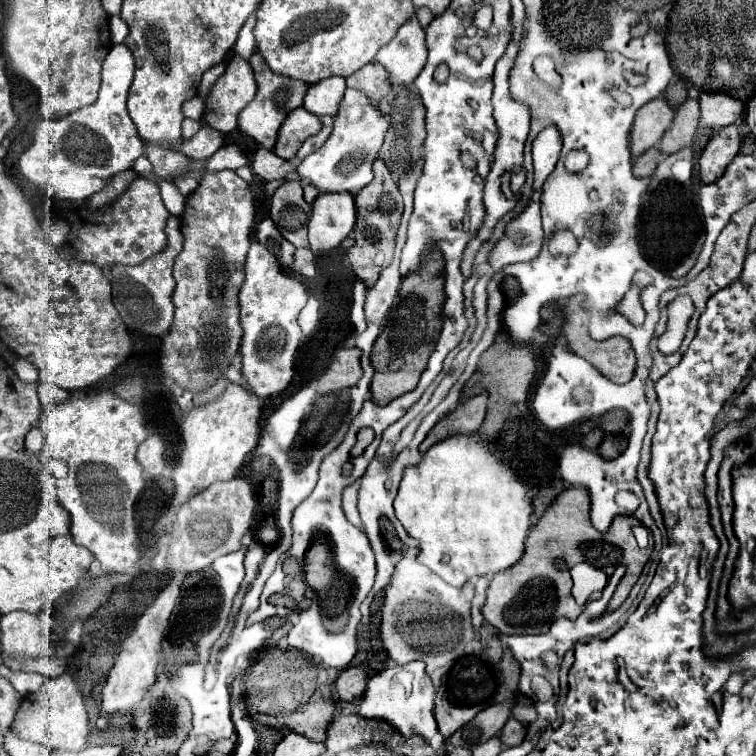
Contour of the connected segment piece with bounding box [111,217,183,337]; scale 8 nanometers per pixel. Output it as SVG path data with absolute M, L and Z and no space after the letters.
M169 217L169 223L165 229L167 235L167 249L153 255L151 259L145 259L141 265L135 267L113 267L111 269L111 281L113 285L113 303L123 319L123 323L137 333L163 337L167 329L173 323L175 305L171 303L171 295L175 289L175 279L171 277L173 261L183 249L183 235L179 229L179 217Z

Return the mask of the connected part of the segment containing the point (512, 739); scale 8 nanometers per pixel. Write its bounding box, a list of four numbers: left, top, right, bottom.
[499,717,527,747]

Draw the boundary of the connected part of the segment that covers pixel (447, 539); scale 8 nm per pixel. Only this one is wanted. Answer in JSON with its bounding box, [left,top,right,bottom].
[395,433,535,587]

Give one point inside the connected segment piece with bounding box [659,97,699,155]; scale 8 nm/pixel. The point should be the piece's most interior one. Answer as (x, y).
(680, 134)

